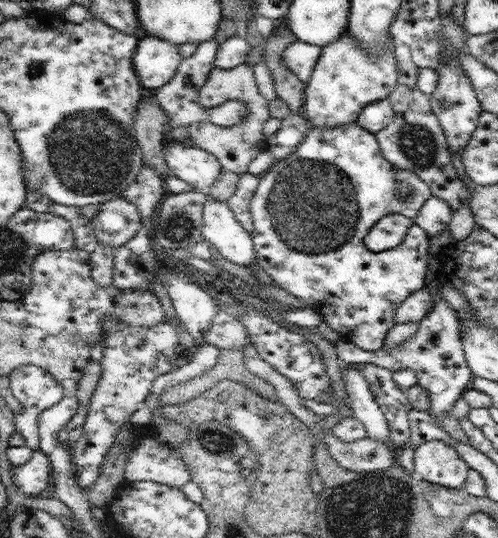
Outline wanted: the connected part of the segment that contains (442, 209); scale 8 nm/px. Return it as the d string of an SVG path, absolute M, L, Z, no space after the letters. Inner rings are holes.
M430 197L414 218L414 224L419 225L430 236L435 236L447 228L451 222L453 211L449 204L441 198Z

